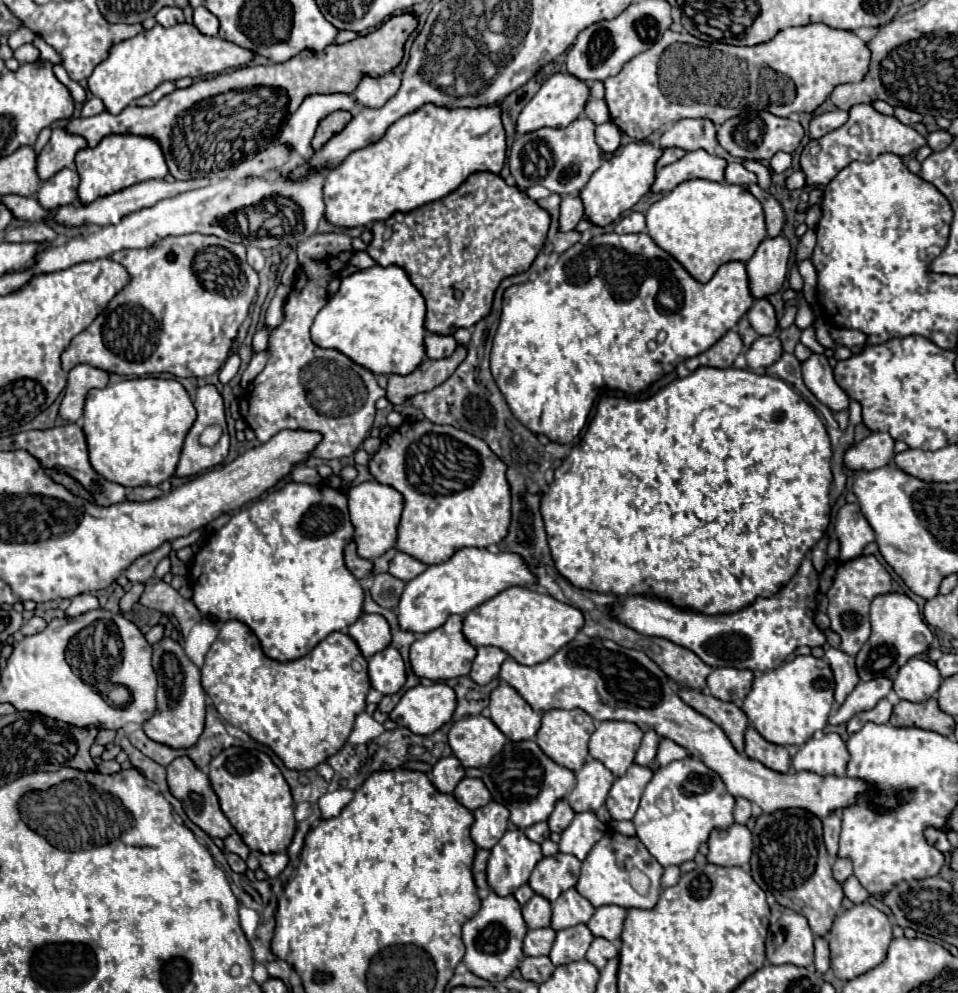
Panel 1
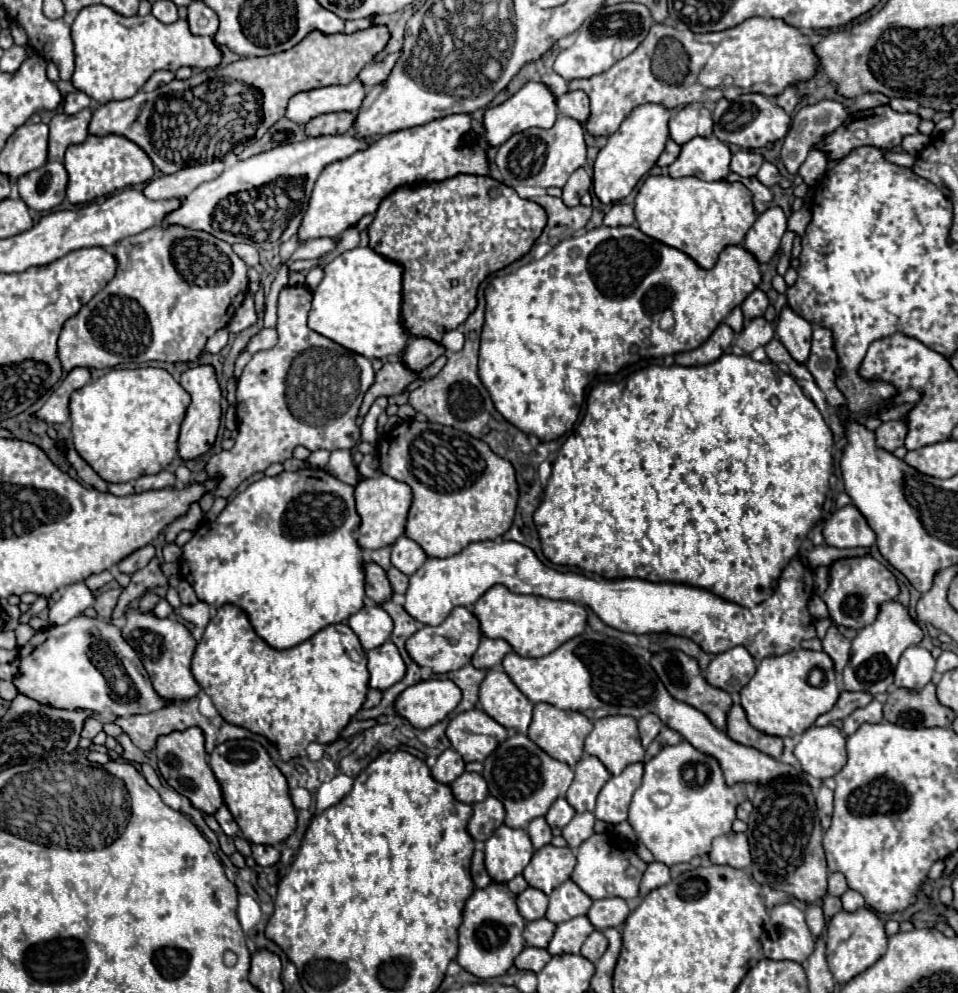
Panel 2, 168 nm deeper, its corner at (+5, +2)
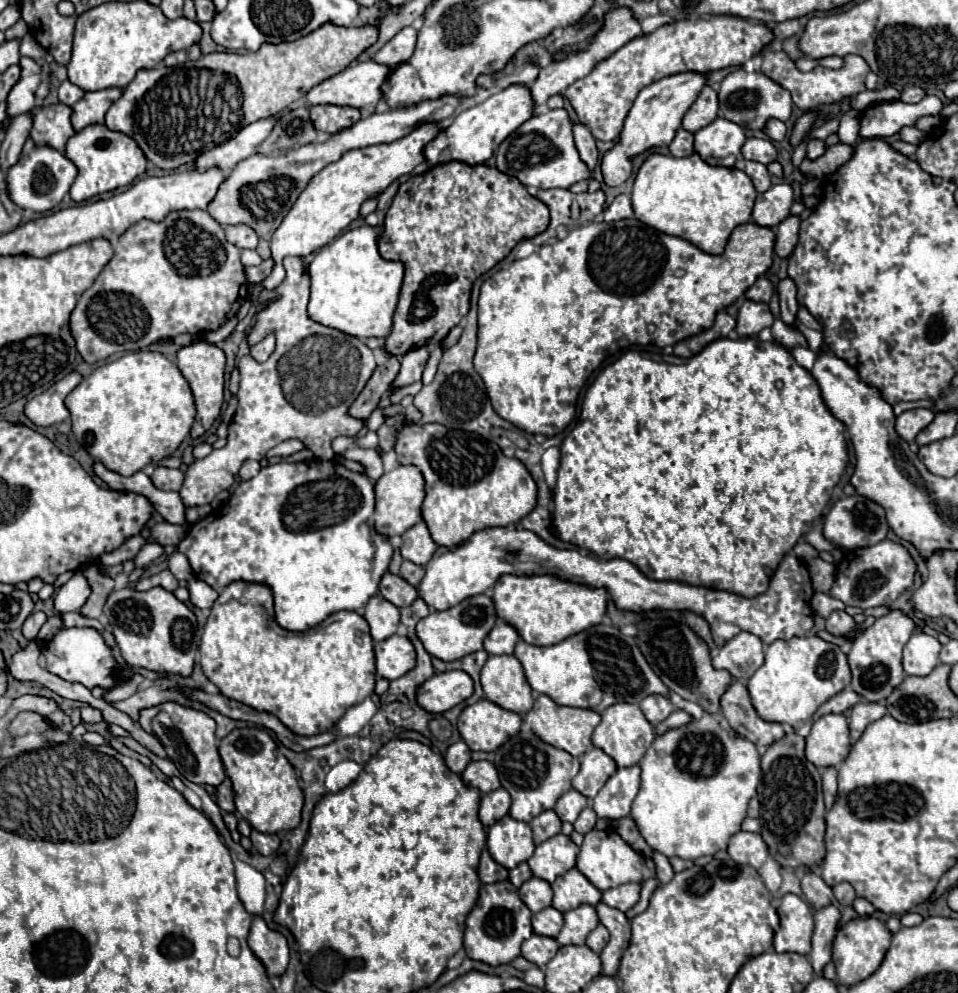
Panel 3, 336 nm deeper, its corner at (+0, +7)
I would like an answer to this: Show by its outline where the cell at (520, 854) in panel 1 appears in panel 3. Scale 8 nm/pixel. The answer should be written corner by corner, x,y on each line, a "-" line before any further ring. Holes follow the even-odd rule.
510,815
502,817
488,829
488,851
506,869
514,869
528,861
534,853
532,829
528,823
516,821

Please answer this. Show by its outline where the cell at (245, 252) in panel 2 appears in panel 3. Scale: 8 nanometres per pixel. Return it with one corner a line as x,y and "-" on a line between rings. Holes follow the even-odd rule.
246,225
226,227
226,239
236,245
238,249
256,249
258,247
258,235
252,229
246,229

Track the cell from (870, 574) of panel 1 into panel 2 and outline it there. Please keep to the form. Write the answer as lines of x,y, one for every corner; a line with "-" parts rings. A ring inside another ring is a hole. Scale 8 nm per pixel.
867,554
857,558
841,558
831,564
831,580
829,580
829,588
823,594
823,600
829,608
829,616
833,624
861,630
877,618
879,606
883,602
895,600
897,594
899,594
899,584
895,574
885,564
881,564
871,554

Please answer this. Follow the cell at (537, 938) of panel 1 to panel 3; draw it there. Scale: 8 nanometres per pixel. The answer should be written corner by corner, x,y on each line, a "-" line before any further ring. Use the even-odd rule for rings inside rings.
546,907
532,915
532,929
536,935
556,937
562,929
562,913
554,907

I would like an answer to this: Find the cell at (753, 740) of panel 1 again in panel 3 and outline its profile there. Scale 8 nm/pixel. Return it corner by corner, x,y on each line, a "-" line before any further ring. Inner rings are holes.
732,683
730,689
722,695
722,713
730,727
754,745
768,747
784,737
784,727
780,723
768,723
756,715
748,689
742,683

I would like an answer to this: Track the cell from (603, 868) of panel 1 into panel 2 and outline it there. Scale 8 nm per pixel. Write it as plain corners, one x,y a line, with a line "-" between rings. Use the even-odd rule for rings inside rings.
593,834
577,850
577,866
571,874
571,880
581,890
585,890
585,894
589,894
589,898
593,898
593,900
609,898
609,896
619,896
619,898
631,900
631,898
637,898
637,894
639,894
639,876
643,874
645,868
647,868
647,864
643,860
639,860
633,846
627,844
625,840
621,840
619,836
-
629,866
637,868
637,876
633,876
633,878
627,876

